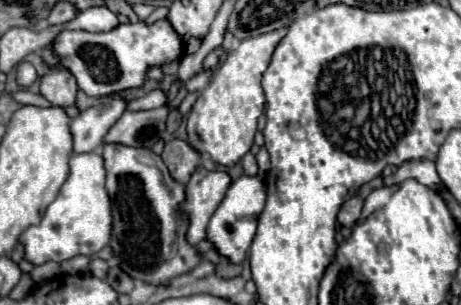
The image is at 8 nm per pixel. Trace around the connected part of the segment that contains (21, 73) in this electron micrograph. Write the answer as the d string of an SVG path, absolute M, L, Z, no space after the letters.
M20 62L18 68L16 68L16 82L22 86L22 88L28 88L34 80L38 78L34 66L30 62Z

